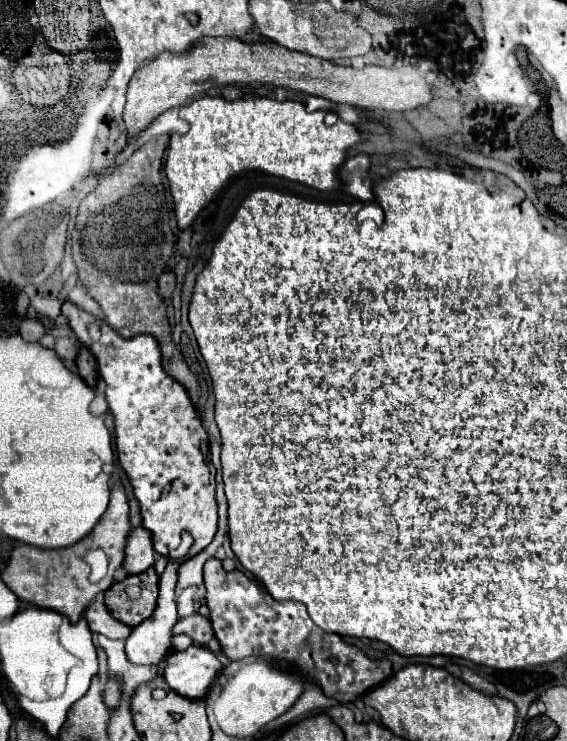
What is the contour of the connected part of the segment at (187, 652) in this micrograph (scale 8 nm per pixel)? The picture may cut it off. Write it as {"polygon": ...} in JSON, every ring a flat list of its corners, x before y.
{"polygon":[[190,645,184,651,170,649,166,655,164,679,176,693,188,699,204,699,220,671,222,663,210,649]]}

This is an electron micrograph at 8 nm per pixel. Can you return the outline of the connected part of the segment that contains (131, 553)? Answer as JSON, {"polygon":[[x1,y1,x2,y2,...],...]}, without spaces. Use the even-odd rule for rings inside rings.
{"polygon":[[144,527,132,529,128,535,124,553,126,557,124,557,122,567,128,575,138,575,146,571,148,567,152,567,154,565,154,547,152,547,150,533]]}

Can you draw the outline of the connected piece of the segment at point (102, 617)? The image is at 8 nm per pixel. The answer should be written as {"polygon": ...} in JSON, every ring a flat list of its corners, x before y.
{"polygon":[[92,601,84,613,86,621,88,621,88,627,92,633,100,633,100,635,106,635,110,639,126,639,130,635,130,627,128,625,122,625,120,621,116,621,104,603,100,601]]}

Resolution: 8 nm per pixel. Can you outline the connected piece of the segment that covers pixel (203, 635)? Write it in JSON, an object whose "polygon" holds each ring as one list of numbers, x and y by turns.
{"polygon":[[192,613,188,617,182,617,172,629,173,636,178,633,184,633,188,635,192,641,200,643,200,645,206,645,214,633,212,633,212,625,208,619,204,619,200,613]]}

